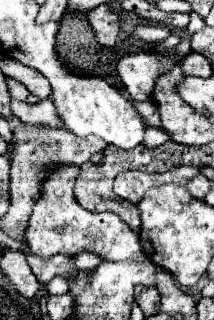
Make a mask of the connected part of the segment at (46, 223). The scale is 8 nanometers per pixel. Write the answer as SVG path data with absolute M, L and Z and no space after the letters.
M60 163L60 165L54 165L46 179L42 181L40 185L40 199L38 203L34 205L34 213L30 217L30 223L26 227L26 241L30 245L30 251L38 257L52 257L56 253L64 253L64 255L74 255L74 249L78 251L90 251L90 253L96 253L100 255L102 259L106 261L124 261L124 259L134 259L134 261L142 261L144 259L144 251L140 247L140 239L138 235L114 213L90 213L86 209L82 209L78 203L76 203L76 197L74 197L74 181L78 179L80 175L80 167L76 165L70 165L70 163Z

